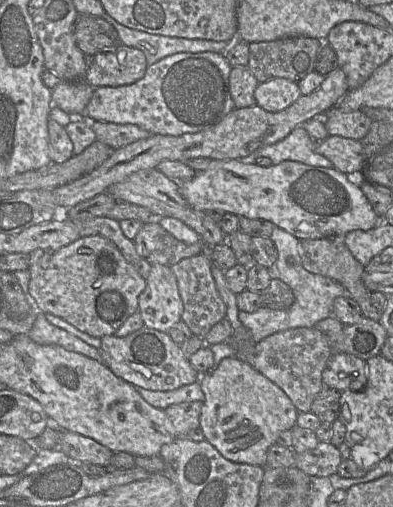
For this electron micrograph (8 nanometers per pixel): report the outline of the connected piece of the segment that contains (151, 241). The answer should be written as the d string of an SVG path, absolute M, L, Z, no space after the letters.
M158 222L144 224L136 235L134 244L138 254L150 264L159 263L170 267L205 251L202 242L186 244L179 241Z

